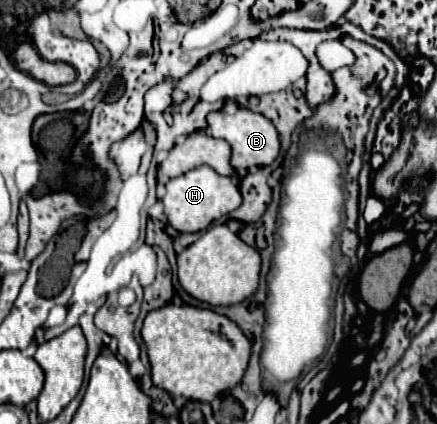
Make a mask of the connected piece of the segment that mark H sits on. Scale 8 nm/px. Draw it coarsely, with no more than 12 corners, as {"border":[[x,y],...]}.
{"border":[[202,165],[170,179],[168,225],[204,231],[240,207],[228,177]]}

